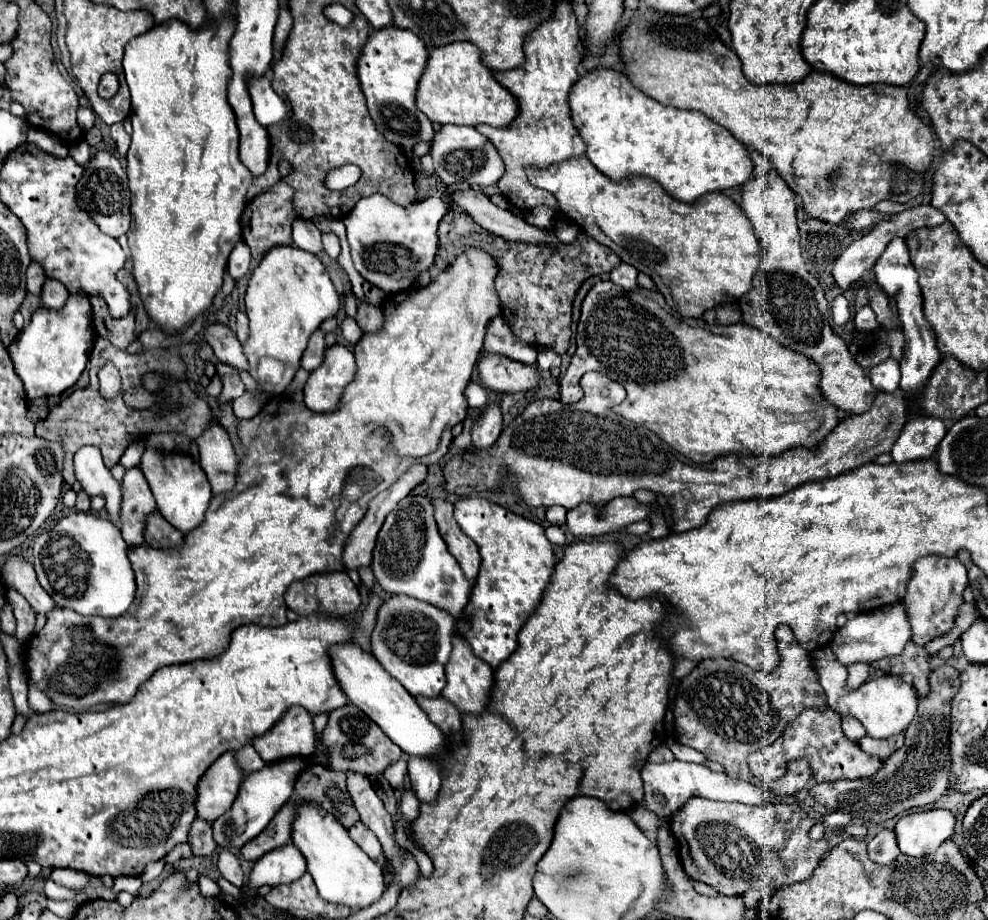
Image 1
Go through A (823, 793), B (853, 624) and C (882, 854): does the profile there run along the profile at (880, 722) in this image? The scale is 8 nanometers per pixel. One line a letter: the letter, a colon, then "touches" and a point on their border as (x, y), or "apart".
A: touches (914, 717)
B: touches (846, 670)
C: apart

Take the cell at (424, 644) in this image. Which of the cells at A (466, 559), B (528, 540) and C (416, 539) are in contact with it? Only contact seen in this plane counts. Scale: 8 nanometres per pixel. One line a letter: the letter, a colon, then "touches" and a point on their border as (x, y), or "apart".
A: apart
B: touches (455, 625)
C: touches (425, 601)

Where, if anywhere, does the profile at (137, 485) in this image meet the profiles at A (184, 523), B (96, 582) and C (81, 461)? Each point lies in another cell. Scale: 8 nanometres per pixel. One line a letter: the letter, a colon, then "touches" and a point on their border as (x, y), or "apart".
A: touches (149, 486)
B: touches (122, 536)
C: touches (121, 502)

